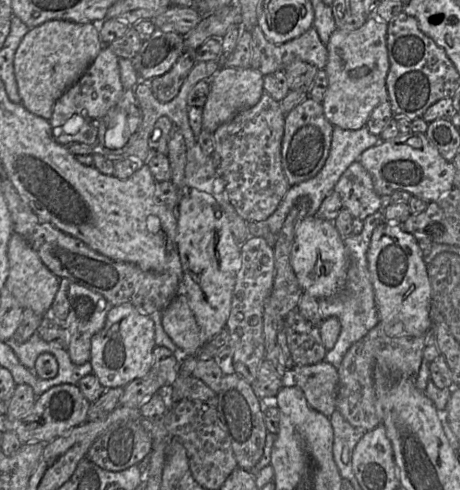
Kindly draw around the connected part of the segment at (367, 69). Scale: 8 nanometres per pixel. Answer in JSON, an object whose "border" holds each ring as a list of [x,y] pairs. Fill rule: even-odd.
{"border":[[[369,16],[357,30],[336,29],[326,45],[328,60],[324,68],[328,77],[328,88],[321,102],[324,115],[333,126],[345,130],[364,127],[372,111],[389,100],[386,78],[389,71],[387,50],[388,23]]]}

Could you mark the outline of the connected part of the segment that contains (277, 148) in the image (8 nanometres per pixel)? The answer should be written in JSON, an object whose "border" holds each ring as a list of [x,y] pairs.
{"border":[[[263,92],[259,102],[220,125],[213,133],[212,159],[223,180],[230,204],[246,222],[264,222],[290,187],[282,169],[282,140],[286,114],[281,101]]]}

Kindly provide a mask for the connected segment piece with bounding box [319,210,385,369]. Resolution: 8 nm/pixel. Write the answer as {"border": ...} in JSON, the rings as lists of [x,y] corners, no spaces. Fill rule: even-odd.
{"border":[[[376,211],[363,220],[363,229],[360,234],[350,235],[344,238],[344,244],[348,256],[348,269],[344,287],[338,293],[319,299],[319,310],[322,321],[330,317],[336,317],[341,323],[340,335],[334,347],[327,351],[324,362],[338,369],[348,349],[362,337],[364,337],[379,322],[379,315],[374,298],[374,290],[371,274],[368,268],[367,252],[374,229],[384,220],[383,212]]]}

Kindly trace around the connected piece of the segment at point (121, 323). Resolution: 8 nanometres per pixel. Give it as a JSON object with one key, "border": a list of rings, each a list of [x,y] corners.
{"border":[[[131,304],[113,306],[104,327],[91,340],[92,373],[106,389],[124,387],[150,372],[155,347],[155,327],[150,315]]]}

